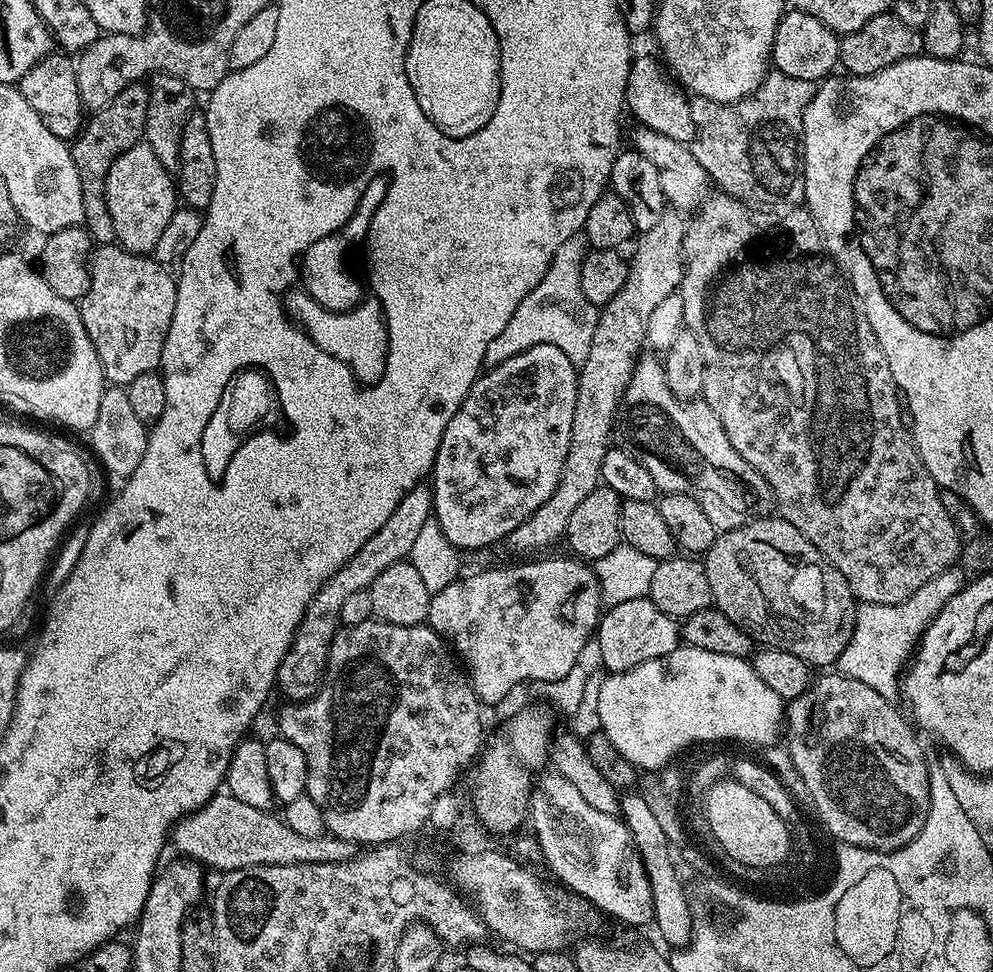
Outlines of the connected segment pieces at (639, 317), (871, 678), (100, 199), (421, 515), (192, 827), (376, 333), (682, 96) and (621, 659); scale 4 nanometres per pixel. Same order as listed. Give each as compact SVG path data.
M665 210L662 214L662 218L658 218L658 222L655 226L650 230L646 230L645 232L639 233L638 239L635 241L636 249L632 252L632 264L627 265L628 269L628 277L622 283L622 288L618 290L616 294L608 302L603 304L603 307L599 309L599 316L597 318L597 325L594 329L594 338L591 339L591 347L590 354L587 355L584 364L579 365L578 375L576 377L576 381L578 382L578 394L576 395L576 409L574 410L574 426L572 427L572 441L570 442L570 446L566 450L566 462L564 463L564 469L562 470L562 474L560 475L560 481L558 482L558 486L554 490L554 494L550 494L550 498L546 502L542 502L542 506L538 506L538 510L534 510L534 514L530 514L530 518L526 518L526 522L522 522L522 526L518 526L514 531L506 537L506 545L508 544L508 548L512 552L536 552L532 554L540 554L543 548L548 548L552 543L555 542L556 539L561 539L564 536L564 531L566 530L566 526L570 526L570 518L574 515L574 510L577 508L579 504L582 503L584 499L587 498L589 494L592 493L598 487L601 487L602 481L600 478L600 471L602 470L602 458L606 458L606 454L608 453L610 447L610 441L614 436L614 425L616 422L616 411L618 410L618 406L620 405L620 399L622 398L622 394L626 390L626 386L630 378L632 377L632 371L636 368L636 361L638 357L641 355L642 349L644 348L645 334L647 332L647 322L650 320L650 314L653 313L655 307L661 304L661 301L665 301L665 299L675 293L680 286L680 279L684 277L684 230L686 227L685 221L682 219L679 220L676 216L677 213L672 210Z
M953 566L942 570L942 574L934 574L922 590L914 590L910 598L897 604L861 603L856 609L854 630L850 634L850 642L846 642L846 650L836 659L835 667L839 675L849 676L858 682L866 682L870 690L878 690L888 700L895 701L902 688L902 673L915 653L920 637L932 624L932 619L940 613L942 606L963 590L966 573L963 568Z
M128 84L126 90L118 94L118 98L111 100L102 110L91 113L84 127L80 129L79 136L71 141L74 166L78 166L78 178L82 182L83 227L88 229L89 236L97 245L115 241L114 218L110 218L110 206L106 206L106 178L110 174L110 166L114 166L116 159L126 150L130 150L130 146L143 141L148 107L148 84Z
M421 482L408 491L406 498L402 498L398 506L394 506L394 514L386 518L378 534L374 534L374 538L370 538L370 542L366 542L366 546L362 546L362 550L358 550L358 554L354 554L354 558L350 558L346 566L342 566L330 579L324 581L318 594L308 600L302 622L298 622L296 632L292 635L292 645L288 647L288 653L284 655L276 671L278 692L288 696L284 698L292 702L309 700L320 689L324 682L324 672L328 668L332 639L342 627L340 611L346 597L349 594L358 594L358 590L363 588L369 589L388 566L407 561L414 542L417 541L417 535L432 515L432 489L427 483Z
M227 794L211 796L198 811L176 821L170 833L170 844L177 848L181 857L194 860L205 869L217 868L217 873L233 872L239 868L253 868L267 864L321 864L322 862L346 862L357 855L358 845L346 838L325 834L318 838L305 838L290 830L290 826L279 815L254 810L246 802Z
M302 288L291 289L284 301L289 317L320 349L347 365L362 384L371 386L384 376L388 361L388 328L384 308L375 296L365 297L346 312L328 310Z
M637 55L633 59L624 91L627 111L629 114L631 112L641 127L652 129L683 144L691 143L696 136L691 101L685 89L667 72L661 61L654 58Z
M634 598L608 608L600 617L594 633L594 648L600 651L600 660L609 673L625 672L642 662L662 658L682 644L682 628L677 617L667 616L647 598Z

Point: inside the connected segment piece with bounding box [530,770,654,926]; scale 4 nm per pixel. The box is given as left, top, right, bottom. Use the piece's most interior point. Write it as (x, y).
(593, 854)

